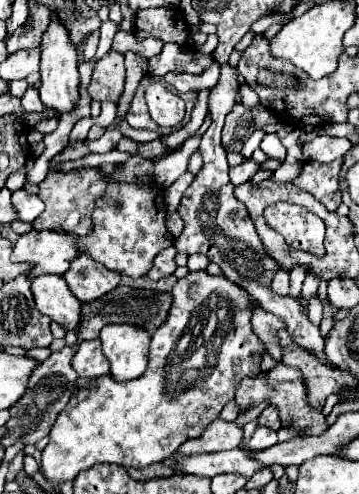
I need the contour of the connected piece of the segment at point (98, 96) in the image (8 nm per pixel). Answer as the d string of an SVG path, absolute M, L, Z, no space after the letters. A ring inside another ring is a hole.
M109 51L97 65L87 87L87 93L95 101L119 101L125 85L125 65L123 55Z

